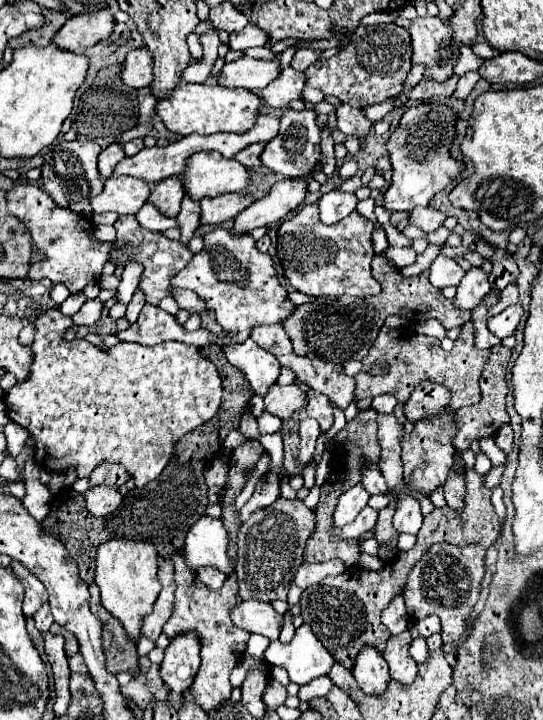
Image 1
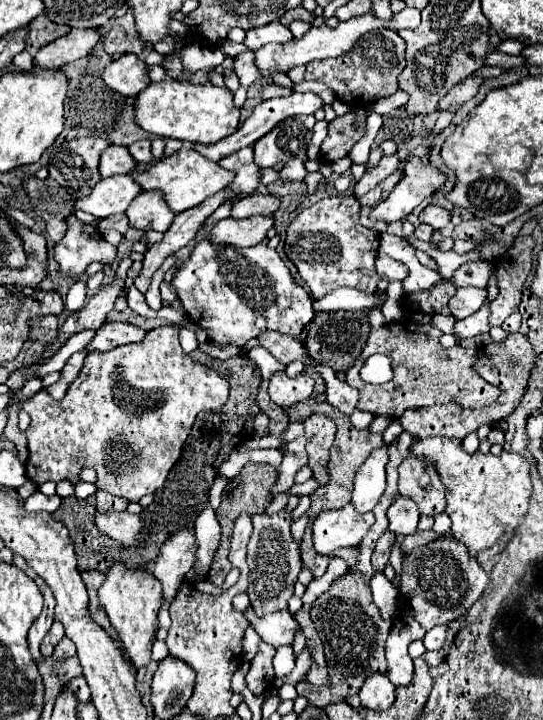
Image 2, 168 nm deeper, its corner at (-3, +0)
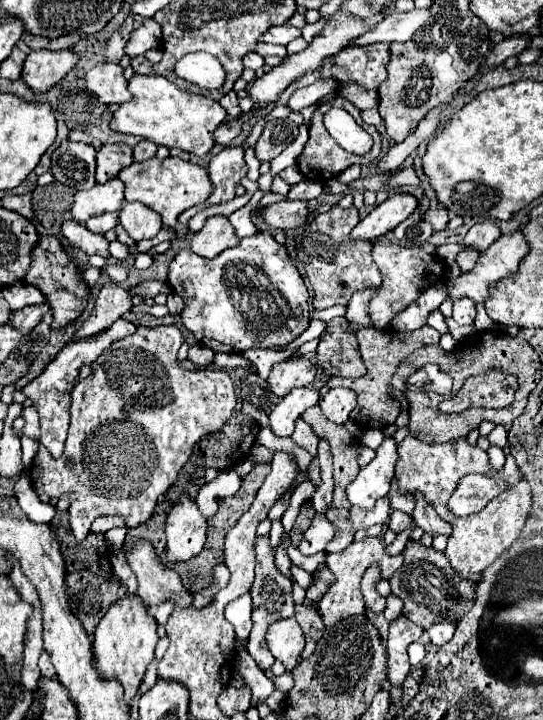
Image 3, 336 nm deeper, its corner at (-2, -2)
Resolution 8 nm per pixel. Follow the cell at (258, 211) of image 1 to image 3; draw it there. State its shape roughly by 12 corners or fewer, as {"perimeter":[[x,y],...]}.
{"perimeter":[[210,217],[190,249],[200,257],[216,257],[240,243],[230,221]]}

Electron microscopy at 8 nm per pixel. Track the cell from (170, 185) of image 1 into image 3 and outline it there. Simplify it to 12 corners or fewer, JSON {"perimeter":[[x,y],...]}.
{"perimeter":[[132,201],[120,209],[120,223],[134,241],[154,239],[162,219]]}

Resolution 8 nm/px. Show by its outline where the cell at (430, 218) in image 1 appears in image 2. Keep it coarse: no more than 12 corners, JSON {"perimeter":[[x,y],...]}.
{"perimeter":[[427,205],[419,219],[433,229],[445,229],[451,213],[437,205]]}

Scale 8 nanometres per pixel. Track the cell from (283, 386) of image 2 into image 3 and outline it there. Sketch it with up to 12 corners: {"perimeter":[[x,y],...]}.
{"perimeter":[[304,357],[272,367],[268,385],[276,397],[314,381]]}

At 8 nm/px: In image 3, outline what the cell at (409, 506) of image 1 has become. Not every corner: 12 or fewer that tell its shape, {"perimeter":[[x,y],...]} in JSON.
{"perimeter":[[392,511],[388,527],[402,533],[412,525],[412,517],[404,511]]}

